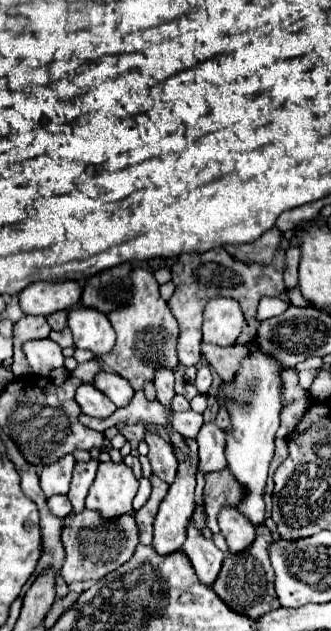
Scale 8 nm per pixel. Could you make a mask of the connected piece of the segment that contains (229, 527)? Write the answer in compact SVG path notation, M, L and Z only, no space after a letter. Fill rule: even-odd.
M223 506L217 520L221 534L229 544L229 552L235 554L239 550L245 550L255 540L255 526L251 526L251 522L247 522L247 518L239 514L237 506Z

